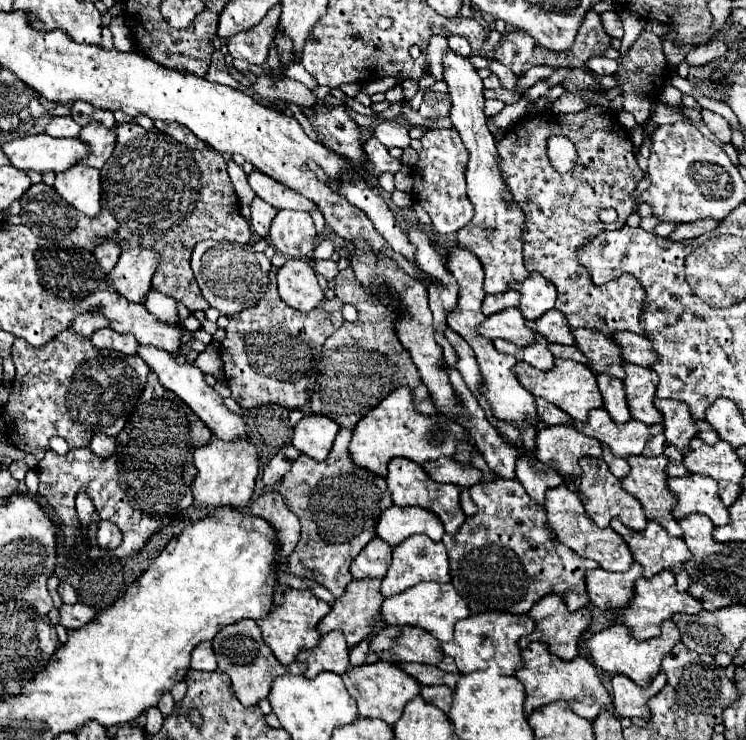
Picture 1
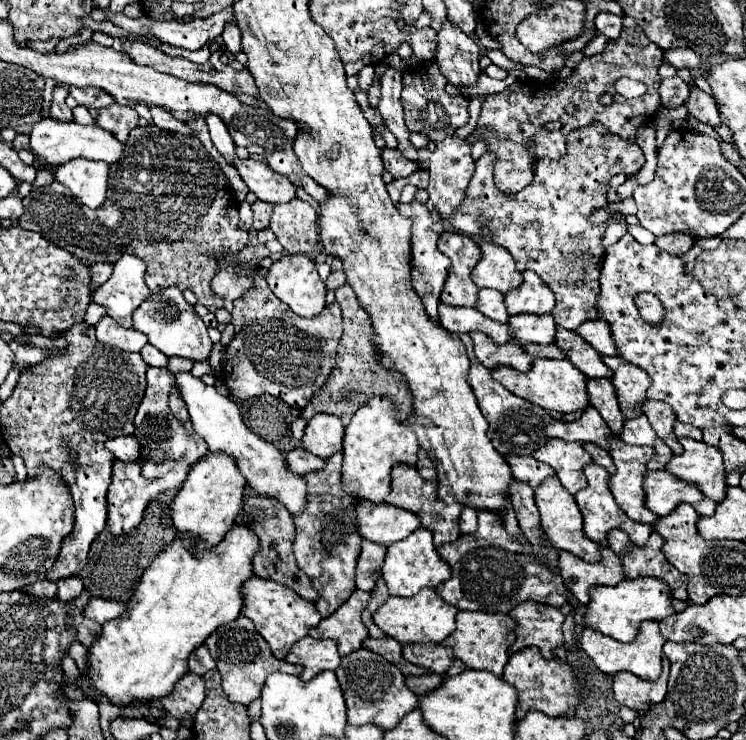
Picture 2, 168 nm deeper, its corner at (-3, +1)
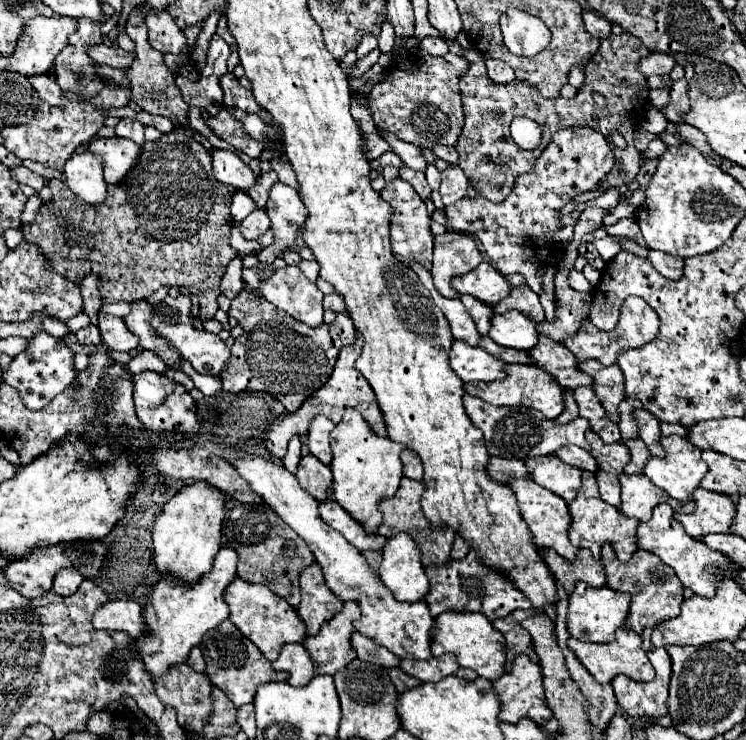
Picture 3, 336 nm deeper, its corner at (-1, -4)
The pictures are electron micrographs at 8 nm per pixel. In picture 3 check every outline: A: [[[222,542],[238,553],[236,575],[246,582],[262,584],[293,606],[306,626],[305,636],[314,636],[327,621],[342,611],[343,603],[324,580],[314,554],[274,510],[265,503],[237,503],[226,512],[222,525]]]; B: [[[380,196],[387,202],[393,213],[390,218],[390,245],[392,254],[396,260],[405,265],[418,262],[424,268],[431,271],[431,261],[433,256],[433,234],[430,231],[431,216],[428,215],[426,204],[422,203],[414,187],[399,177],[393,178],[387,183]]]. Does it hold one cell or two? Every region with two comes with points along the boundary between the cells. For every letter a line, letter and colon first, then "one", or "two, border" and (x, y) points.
A: two, border (315, 563), (310, 564), (300, 573), (298, 579), (300, 601), (295, 609)
B: one

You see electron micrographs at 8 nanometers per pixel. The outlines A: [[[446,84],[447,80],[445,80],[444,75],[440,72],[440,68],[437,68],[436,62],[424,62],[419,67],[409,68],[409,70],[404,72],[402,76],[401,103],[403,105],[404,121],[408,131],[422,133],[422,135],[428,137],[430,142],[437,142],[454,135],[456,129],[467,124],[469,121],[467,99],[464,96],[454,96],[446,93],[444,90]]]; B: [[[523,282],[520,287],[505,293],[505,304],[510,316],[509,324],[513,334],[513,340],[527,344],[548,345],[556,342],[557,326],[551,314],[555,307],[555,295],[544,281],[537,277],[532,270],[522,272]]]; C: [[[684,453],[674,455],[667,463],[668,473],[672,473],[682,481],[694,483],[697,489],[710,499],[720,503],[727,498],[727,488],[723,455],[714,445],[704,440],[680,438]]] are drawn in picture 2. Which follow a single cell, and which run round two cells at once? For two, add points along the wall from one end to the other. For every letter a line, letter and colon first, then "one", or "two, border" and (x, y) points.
A: one
B: two, border (550, 314), (537, 315), (524, 312), (511, 316)
C: one

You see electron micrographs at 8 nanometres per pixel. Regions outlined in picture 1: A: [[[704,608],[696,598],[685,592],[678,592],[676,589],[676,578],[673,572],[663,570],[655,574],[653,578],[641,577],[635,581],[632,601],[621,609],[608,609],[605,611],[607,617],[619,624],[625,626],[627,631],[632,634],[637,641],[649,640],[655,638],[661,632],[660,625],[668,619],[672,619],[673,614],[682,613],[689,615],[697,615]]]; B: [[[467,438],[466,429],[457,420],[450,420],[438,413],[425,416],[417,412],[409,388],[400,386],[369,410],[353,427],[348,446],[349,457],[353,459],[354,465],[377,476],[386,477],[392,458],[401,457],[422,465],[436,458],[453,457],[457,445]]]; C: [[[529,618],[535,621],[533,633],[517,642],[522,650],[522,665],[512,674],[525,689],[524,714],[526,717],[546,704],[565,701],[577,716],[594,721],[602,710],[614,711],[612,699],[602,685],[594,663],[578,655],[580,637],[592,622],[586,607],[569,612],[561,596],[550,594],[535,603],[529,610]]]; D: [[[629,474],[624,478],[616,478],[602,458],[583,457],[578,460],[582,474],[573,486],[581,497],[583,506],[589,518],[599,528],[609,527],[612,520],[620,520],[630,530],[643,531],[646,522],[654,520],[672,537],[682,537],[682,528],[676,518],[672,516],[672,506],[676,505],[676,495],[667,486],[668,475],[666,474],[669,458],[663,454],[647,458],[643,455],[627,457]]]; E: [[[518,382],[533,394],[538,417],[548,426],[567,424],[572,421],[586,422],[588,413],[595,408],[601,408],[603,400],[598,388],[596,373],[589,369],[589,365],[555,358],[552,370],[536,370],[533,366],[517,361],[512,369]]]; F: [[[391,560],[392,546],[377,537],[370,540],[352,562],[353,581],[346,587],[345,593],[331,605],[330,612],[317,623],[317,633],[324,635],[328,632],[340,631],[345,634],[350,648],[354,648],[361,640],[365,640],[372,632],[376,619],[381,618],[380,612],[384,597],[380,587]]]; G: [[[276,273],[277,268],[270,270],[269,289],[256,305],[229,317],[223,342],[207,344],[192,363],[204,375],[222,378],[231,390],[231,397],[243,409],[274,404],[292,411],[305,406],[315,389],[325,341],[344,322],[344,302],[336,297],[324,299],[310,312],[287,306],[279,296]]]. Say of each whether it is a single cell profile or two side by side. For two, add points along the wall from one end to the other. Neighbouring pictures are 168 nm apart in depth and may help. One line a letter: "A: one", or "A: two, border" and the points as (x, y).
A: one
B: one
C: two, border (522, 650), (530, 642), (540, 641), (551, 653), (558, 657), (568, 659), (577, 655)
D: two, border (621, 479), (620, 485), (640, 504), (647, 521)
E: two, border (536, 399), (542, 397), (553, 403), (562, 409), (572, 420)
F: two, border (381, 579), (364, 577), (353, 581)
G: two, border (220, 345), (219, 356), (222, 362), (222, 377)

